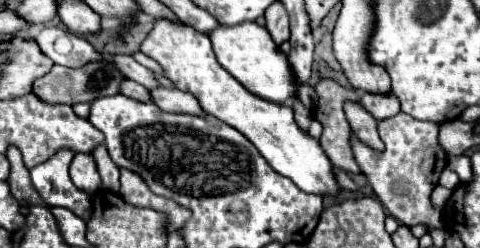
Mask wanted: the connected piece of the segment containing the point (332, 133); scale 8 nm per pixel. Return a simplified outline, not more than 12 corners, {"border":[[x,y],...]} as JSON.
{"border":[[332,79],[316,83],[314,119],[324,127],[320,145],[334,167],[360,173],[352,159],[344,101],[356,91]]}

